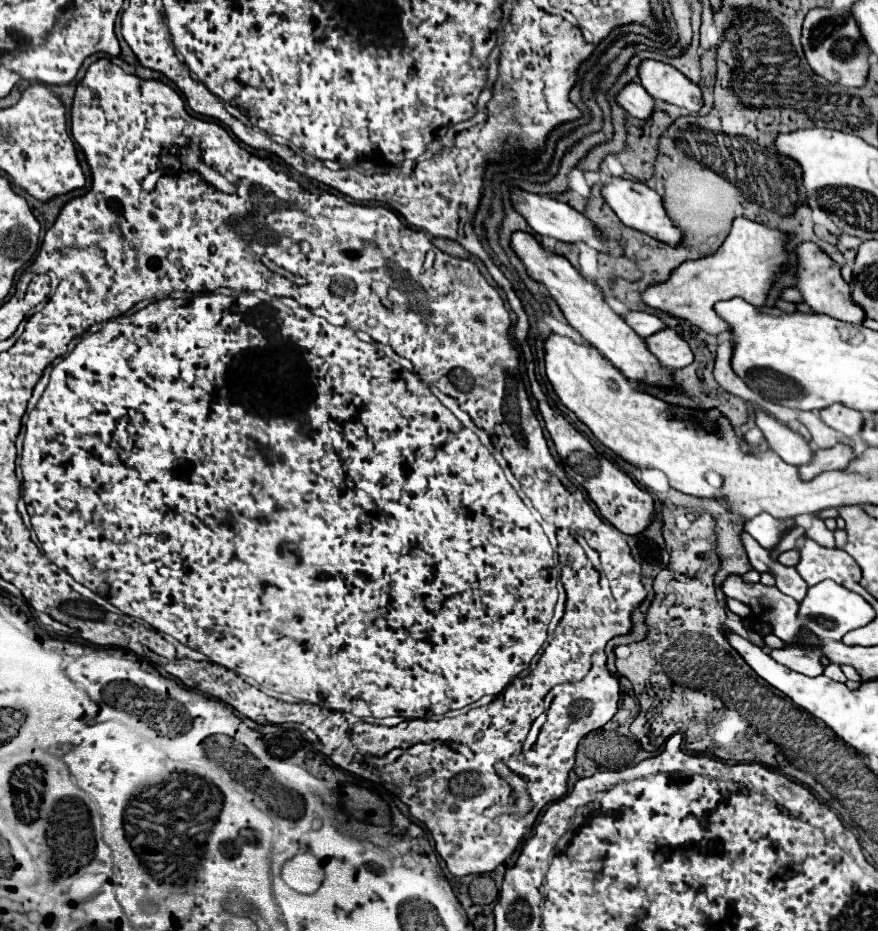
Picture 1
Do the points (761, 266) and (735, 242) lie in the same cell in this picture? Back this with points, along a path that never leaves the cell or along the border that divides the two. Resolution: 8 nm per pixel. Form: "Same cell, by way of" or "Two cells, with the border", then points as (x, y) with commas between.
Same cell, by way of (747, 257)

